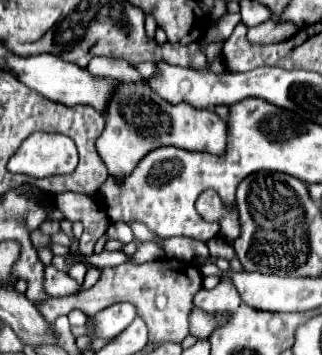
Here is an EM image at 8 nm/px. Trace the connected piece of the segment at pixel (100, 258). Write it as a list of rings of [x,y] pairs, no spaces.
[[[103,250],[101,254],[93,254],[91,258],[85,258],[87,262],[95,264],[95,266],[117,266],[121,262],[127,260],[127,254],[125,252],[111,252],[111,250]]]

